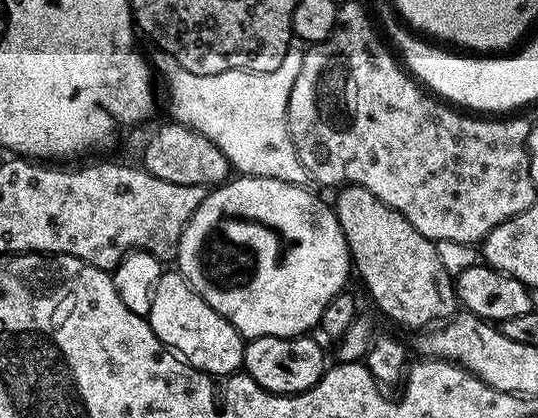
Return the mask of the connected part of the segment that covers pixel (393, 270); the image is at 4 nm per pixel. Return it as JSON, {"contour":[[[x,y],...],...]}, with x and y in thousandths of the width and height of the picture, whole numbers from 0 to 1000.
{"contour":[[[636,445],[623,457],[625,483],[621,500],[625,524],[643,565],[643,584],[651,610],[652,634],[669,653],[669,665],[677,672],[677,684],[684,691],[684,703],[691,711],[691,722],[723,761],[729,770],[738,770],[743,780],[753,780],[768,794],[786,792],[805,775],[823,773],[838,763],[851,742],[851,715],[842,658],[822,641],[822,622],[814,622],[810,581],[801,579],[755,517],[747,517],[732,498],[710,488],[695,459],[680,459],[680,450],[671,445]]]}

